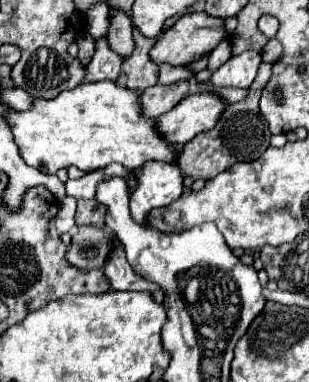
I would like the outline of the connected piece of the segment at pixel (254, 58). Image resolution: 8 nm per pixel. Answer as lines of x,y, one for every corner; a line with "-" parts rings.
247,50
239,56
229,58
221,68
217,68
211,76
211,84
215,88
249,88
257,76
259,64
261,54
257,50

